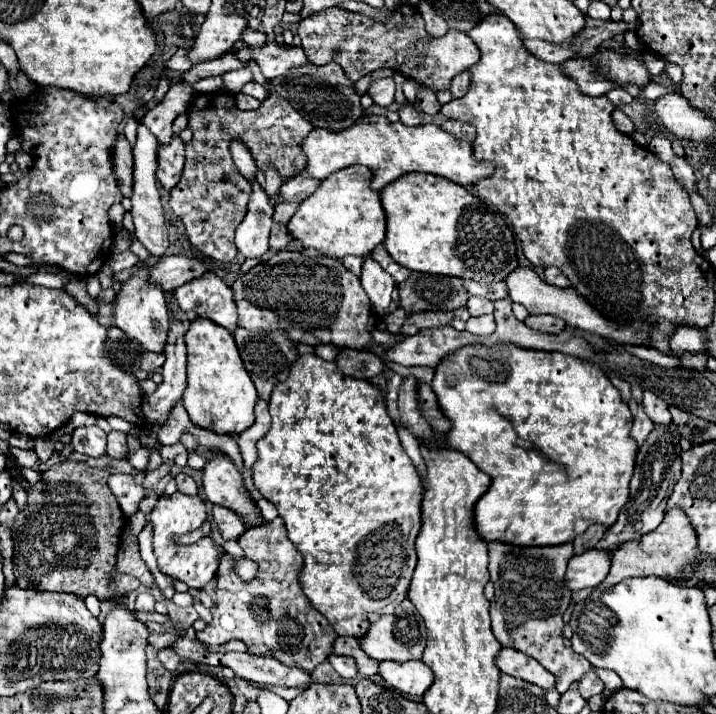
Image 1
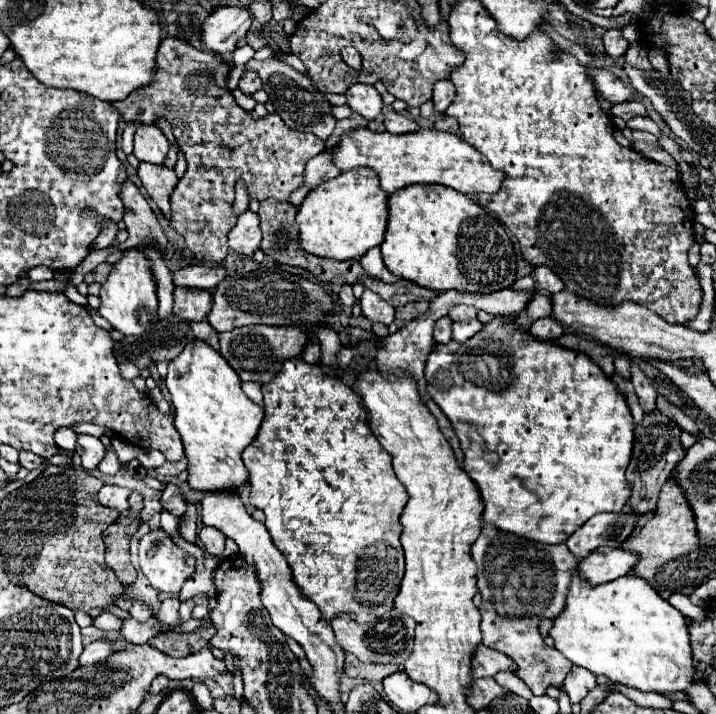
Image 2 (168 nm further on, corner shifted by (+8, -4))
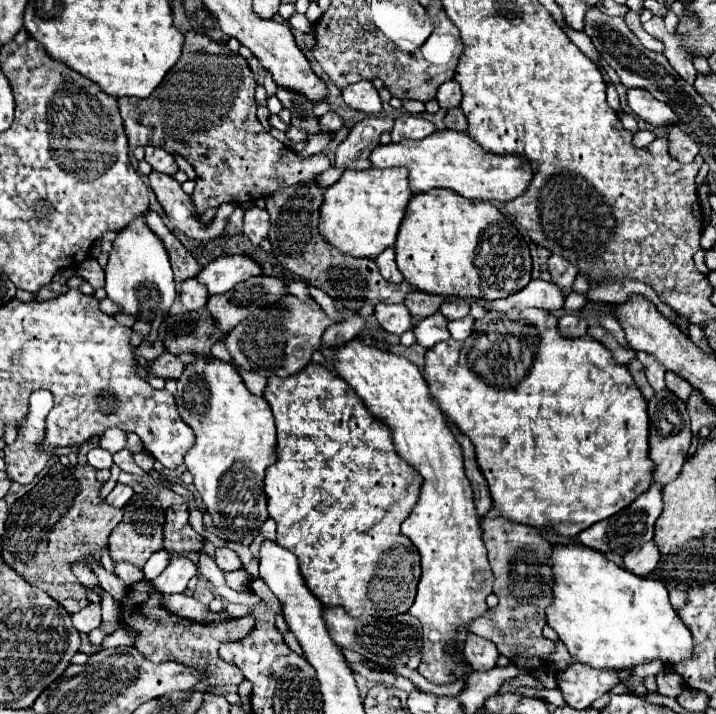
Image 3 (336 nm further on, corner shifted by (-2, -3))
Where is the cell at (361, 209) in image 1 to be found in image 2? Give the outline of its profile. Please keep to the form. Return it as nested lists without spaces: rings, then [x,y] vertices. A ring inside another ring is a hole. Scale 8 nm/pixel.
[[[350,169],[312,189],[302,201],[296,221],[300,225],[300,245],[304,251],[338,261],[360,259],[384,239],[388,193],[380,189],[380,179],[374,169]]]

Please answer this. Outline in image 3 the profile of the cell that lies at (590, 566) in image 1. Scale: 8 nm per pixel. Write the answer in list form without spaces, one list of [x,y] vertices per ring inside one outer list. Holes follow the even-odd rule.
[[[646,542],[622,556],[624,568],[638,576],[648,576],[656,568],[658,560],[660,560],[660,552],[654,542]]]

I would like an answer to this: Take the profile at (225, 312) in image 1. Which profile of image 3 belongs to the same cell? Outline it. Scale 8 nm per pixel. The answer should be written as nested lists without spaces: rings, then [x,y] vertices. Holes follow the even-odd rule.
[[[190,278],[182,282],[180,288],[180,300],[184,304],[186,310],[200,310],[206,306],[210,294],[206,292],[206,288],[202,288],[202,284],[198,284],[198,280]]]

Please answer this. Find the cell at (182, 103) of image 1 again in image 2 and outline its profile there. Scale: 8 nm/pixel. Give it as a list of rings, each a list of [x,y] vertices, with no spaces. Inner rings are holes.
[[[140,125],[134,135],[134,155],[138,161],[162,165],[168,155],[170,143],[156,125]]]

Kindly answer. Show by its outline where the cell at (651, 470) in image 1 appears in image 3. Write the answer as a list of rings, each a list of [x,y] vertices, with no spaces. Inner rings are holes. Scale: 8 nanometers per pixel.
[[[664,390],[660,394],[654,394],[654,398],[648,402],[648,418],[650,418],[650,460],[654,462],[654,482],[668,484],[674,480],[686,460],[692,432],[690,422],[686,416],[686,404],[678,400],[672,392]]]

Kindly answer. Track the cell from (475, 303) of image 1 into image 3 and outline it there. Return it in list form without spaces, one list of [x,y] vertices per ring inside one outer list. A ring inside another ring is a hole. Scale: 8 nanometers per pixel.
[[[458,300],[458,302],[444,302],[440,306],[440,312],[448,318],[448,320],[458,320],[462,316],[468,316],[470,312],[470,304],[466,300]]]

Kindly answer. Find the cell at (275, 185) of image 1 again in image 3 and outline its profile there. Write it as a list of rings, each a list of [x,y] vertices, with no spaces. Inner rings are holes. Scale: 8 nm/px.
[[[316,180],[310,184],[296,184],[294,188],[286,188],[282,192],[274,192],[274,196],[266,198],[266,210],[270,214],[270,244],[276,260],[290,272],[298,274],[306,284],[324,290],[334,298],[336,308],[358,310],[364,304],[376,302],[404,302],[412,286],[408,282],[392,284],[382,278],[378,266],[372,258],[354,258],[330,248],[326,240],[322,240],[318,232],[318,208],[322,204],[322,190]]]

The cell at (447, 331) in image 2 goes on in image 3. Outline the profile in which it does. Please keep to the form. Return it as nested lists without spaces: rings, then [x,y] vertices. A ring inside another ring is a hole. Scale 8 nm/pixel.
[[[436,312],[428,318],[424,318],[416,328],[414,328],[414,334],[416,334],[416,342],[424,348],[432,348],[436,342],[442,342],[442,340],[448,340],[450,338],[450,332],[448,332],[448,320]]]

